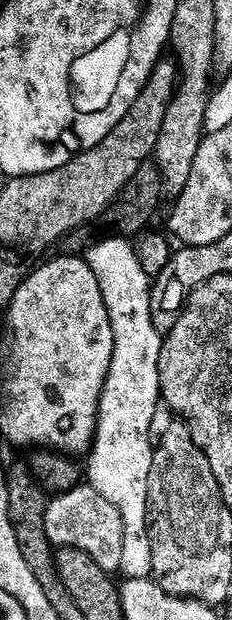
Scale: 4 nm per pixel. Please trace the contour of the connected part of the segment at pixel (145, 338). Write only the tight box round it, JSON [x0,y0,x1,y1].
[85,239,164,580]

